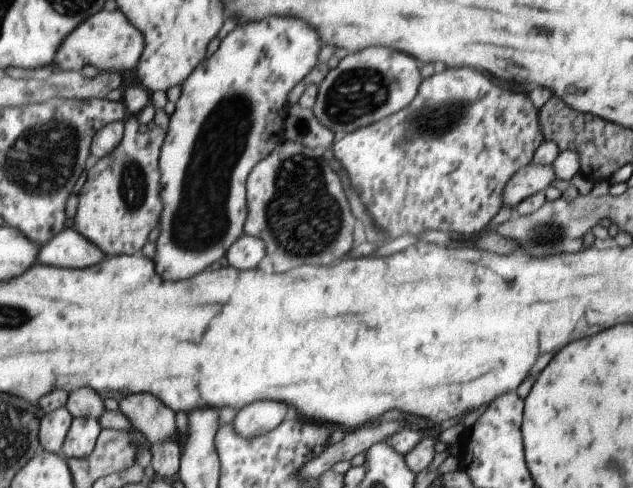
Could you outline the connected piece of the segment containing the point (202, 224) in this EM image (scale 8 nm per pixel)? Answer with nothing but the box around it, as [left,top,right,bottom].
[153,16,321,280]

